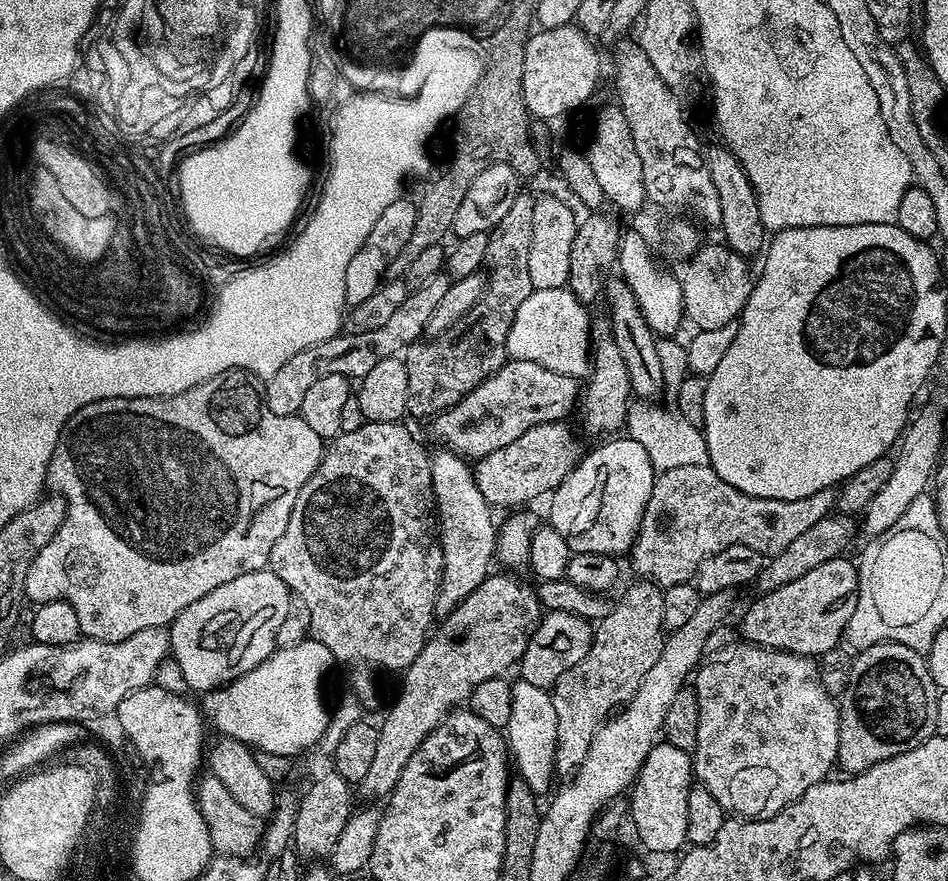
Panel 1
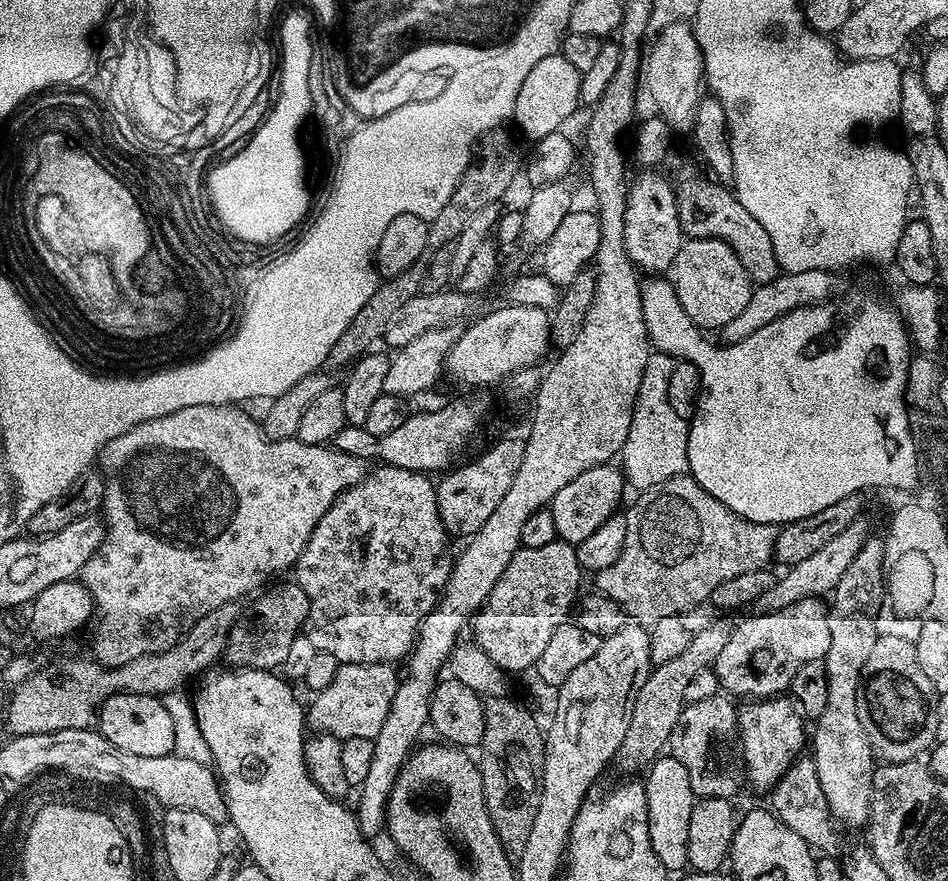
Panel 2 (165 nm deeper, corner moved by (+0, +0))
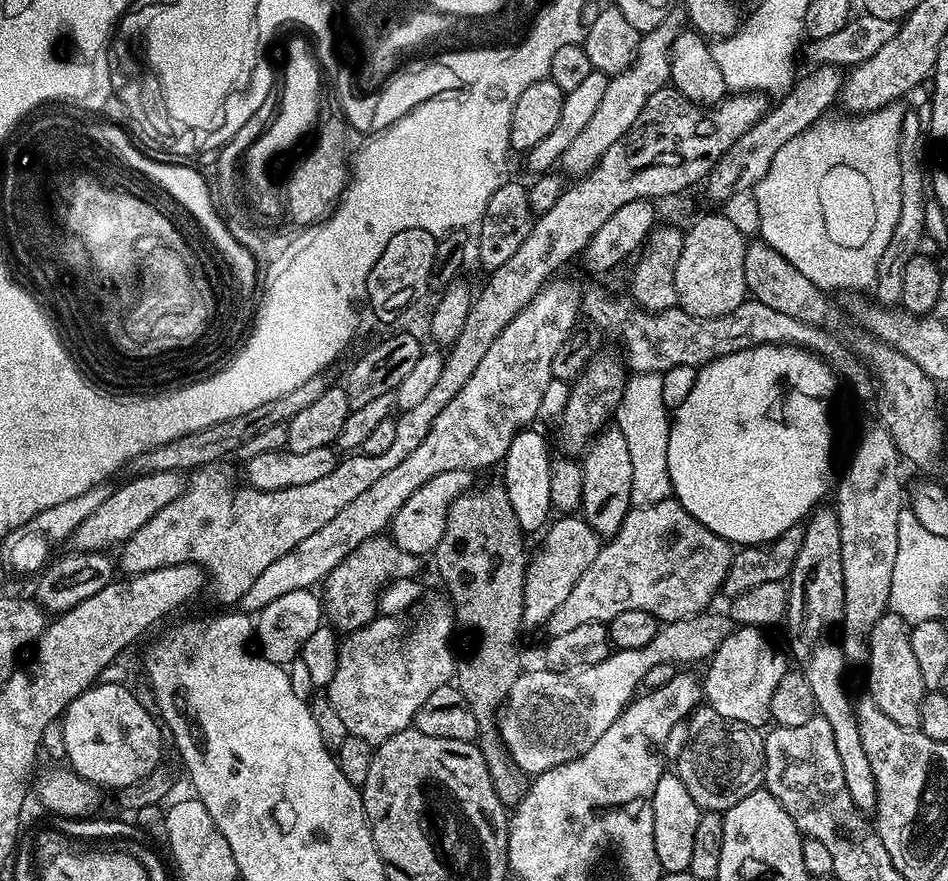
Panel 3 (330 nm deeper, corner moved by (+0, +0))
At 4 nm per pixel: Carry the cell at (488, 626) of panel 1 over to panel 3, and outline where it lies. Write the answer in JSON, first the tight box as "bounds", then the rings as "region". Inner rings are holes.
{"bounds":[524,514,602,630],"region":[[[564,514],[556,519],[547,525],[540,553],[537,556],[535,553],[524,576],[524,628],[528,630],[543,629],[547,625],[550,614],[554,614],[554,610],[566,602],[570,590],[574,590],[574,582],[586,574],[586,566],[598,558],[602,547],[602,537],[584,521],[583,515]]]}

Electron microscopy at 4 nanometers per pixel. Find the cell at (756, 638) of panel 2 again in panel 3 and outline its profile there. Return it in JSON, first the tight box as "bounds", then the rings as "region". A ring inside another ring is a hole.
{"bounds":[702,627,790,728],"region":[[[737,627],[707,661],[708,673],[702,676],[702,692],[707,705],[724,718],[759,728],[769,723],[770,699],[790,664],[768,641],[768,635],[758,628]]]}

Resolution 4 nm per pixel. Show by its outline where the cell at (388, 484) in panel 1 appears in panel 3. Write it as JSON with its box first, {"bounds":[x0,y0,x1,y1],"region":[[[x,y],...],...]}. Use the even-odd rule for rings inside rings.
{"bounds":[322,535,421,634],"region":[[[387,535],[372,536],[358,550],[349,554],[322,582],[322,612],[337,633],[347,634],[366,626],[378,615],[378,601],[386,584],[393,580],[415,577],[421,561],[403,552]]]}

